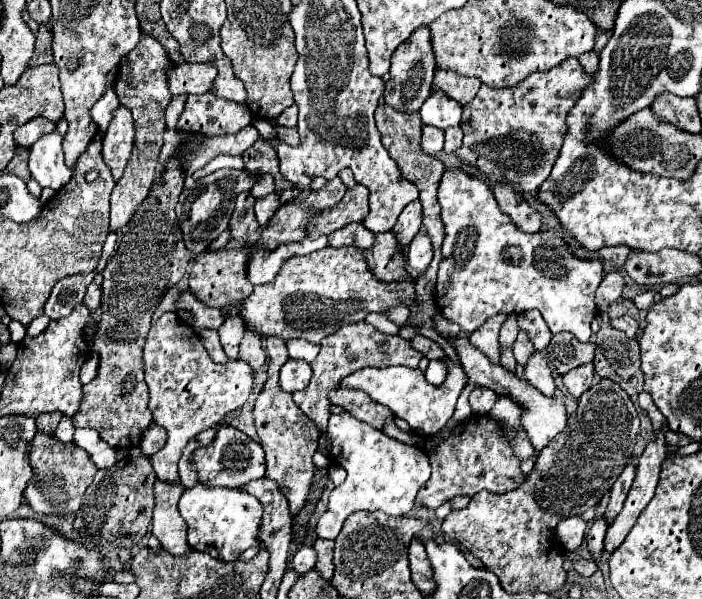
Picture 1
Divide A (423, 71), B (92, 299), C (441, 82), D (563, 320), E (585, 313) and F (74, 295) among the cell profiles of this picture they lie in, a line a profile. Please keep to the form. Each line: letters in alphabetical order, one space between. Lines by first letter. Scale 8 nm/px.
A
B
C
D E
F

